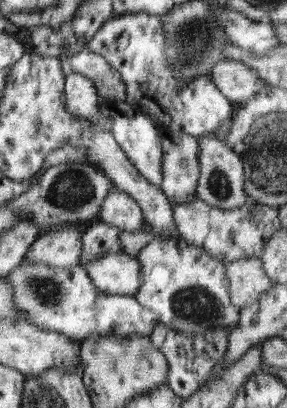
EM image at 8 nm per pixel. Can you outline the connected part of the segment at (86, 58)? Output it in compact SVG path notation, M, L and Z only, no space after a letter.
M83 50L65 59L67 71L79 73L92 79L98 87L100 100L115 97L119 103L127 103L126 86L122 76L102 57L102 55Z

